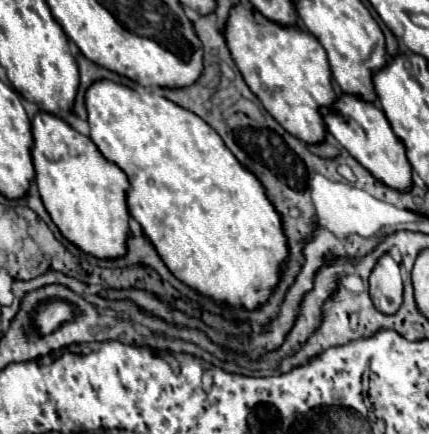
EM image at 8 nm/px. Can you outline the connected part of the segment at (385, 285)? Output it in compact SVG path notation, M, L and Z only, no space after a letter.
M385 252L371 270L369 276L369 294L373 304L381 312L397 312L403 300L403 282L399 264L393 260L389 252Z

